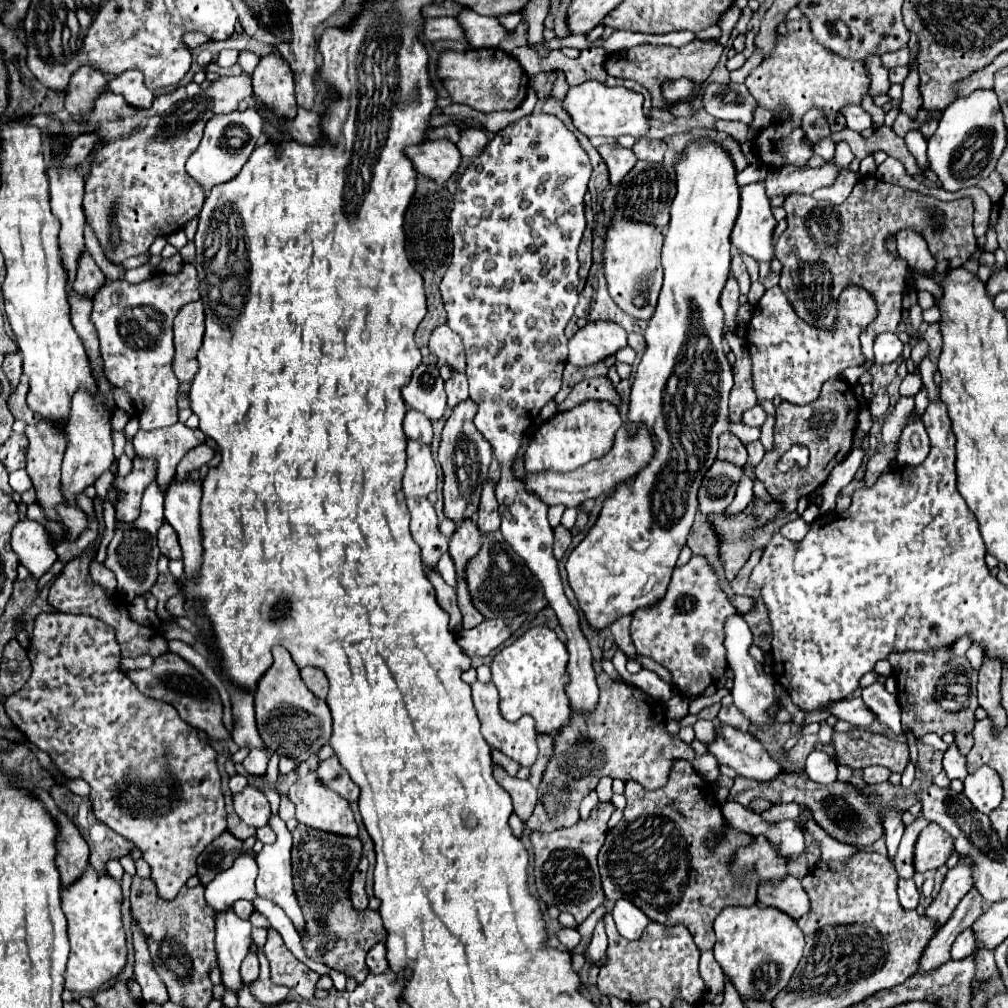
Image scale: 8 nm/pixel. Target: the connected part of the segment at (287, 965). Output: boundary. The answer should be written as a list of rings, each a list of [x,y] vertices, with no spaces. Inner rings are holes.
[[[267,930],[267,942],[263,946],[263,954],[271,966],[271,982],[283,984],[295,990],[301,998],[311,1000],[315,994],[315,982],[319,974],[309,970],[303,962],[299,962],[283,944],[283,938],[277,930]]]

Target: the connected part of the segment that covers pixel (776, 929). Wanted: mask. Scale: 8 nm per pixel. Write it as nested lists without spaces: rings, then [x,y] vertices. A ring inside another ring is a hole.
[[[725,908],[715,920],[715,934],[715,960],[721,964],[723,974],[731,980],[741,1000],[751,998],[761,1002],[773,1002],[775,996],[789,984],[797,964],[803,958],[803,932],[793,918],[775,908]]]

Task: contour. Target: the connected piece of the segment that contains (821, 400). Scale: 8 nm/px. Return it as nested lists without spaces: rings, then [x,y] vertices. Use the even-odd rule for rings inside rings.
[[[843,378],[827,380],[821,386],[819,398],[811,404],[795,406],[783,400],[777,406],[773,450],[765,452],[763,460],[757,464],[757,478],[765,484],[771,498],[781,504],[781,512],[773,520],[791,514],[797,508],[799,498],[815,492],[827,480],[833,466],[843,462],[843,458],[851,452],[853,434],[857,428],[857,412],[859,412],[859,402],[855,398],[855,392]],[[793,444],[803,444],[809,448],[809,466],[805,470],[791,470],[789,474],[781,474],[775,464],[779,462],[783,452],[787,452],[789,446]]]

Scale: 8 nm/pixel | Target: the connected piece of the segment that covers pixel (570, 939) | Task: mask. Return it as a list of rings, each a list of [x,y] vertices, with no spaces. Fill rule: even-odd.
[[[565,928],[565,930],[561,930],[557,936],[559,936],[561,944],[563,944],[567,950],[573,950],[573,948],[577,948],[577,946],[579,946],[579,942],[581,942],[581,934],[579,934],[577,930],[571,930],[571,928]]]

